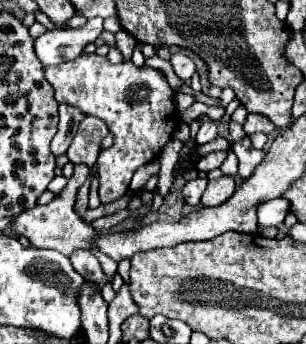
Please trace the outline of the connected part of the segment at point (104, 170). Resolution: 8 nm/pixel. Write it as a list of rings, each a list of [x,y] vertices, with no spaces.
[[[83,53],[73,61],[45,67],[45,77],[55,89],[57,103],[67,103],[85,115],[99,117],[113,133],[113,145],[101,151],[97,159],[99,199],[101,205],[121,199],[129,189],[133,173],[159,157],[177,127],[177,121],[171,117],[171,87],[163,73],[151,67],[139,69],[131,61],[111,65],[107,57]]]

